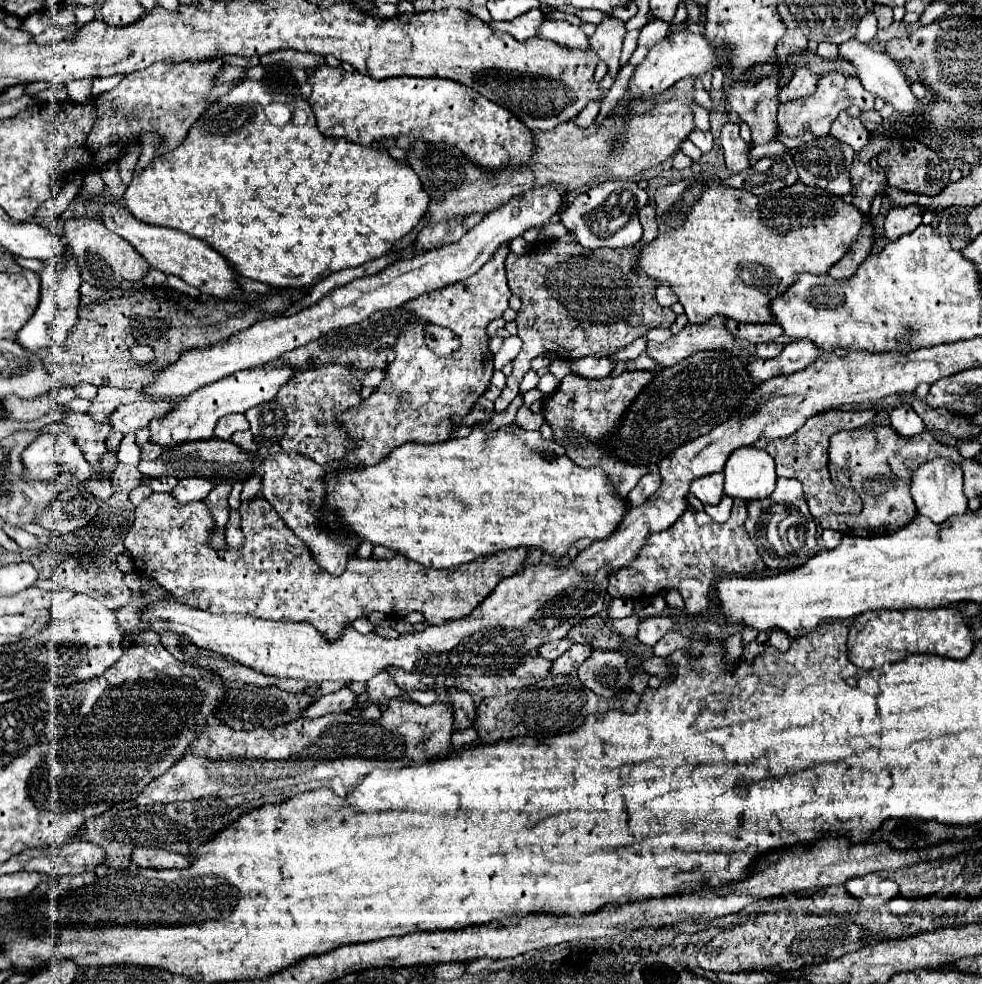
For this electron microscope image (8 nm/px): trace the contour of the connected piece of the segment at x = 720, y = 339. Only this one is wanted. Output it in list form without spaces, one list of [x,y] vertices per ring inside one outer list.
[[[721,315],[711,317],[705,323],[687,323],[677,335],[673,335],[665,343],[647,343],[647,355],[663,367],[675,365],[685,357],[701,351],[701,349],[731,349],[741,357],[749,357],[755,353],[755,345],[747,341],[735,341],[731,333],[725,329],[725,319]]]

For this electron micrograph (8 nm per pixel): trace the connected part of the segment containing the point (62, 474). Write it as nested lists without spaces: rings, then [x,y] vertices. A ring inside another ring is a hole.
[[[69,433],[59,435],[41,435],[37,437],[21,455],[21,463],[25,467],[23,481],[53,481],[57,485],[63,485],[65,489],[71,489],[75,485],[83,485],[91,479],[91,465],[83,459],[83,453],[79,451],[77,443]]]

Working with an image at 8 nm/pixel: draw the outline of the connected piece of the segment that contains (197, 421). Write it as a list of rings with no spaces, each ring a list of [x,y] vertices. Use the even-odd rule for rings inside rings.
[[[261,367],[261,369],[251,369],[251,371],[237,371],[207,387],[201,387],[199,391],[193,391],[189,397],[185,397],[171,413],[149,423],[151,441],[163,449],[169,449],[181,443],[211,439],[213,429],[221,417],[229,413],[245,413],[247,409],[273,399],[279,387],[291,379],[291,375],[293,375],[293,369],[289,367],[277,367],[277,369]]]

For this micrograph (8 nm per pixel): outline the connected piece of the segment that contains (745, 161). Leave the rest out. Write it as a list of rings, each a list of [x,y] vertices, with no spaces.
[[[725,123],[719,141],[725,153],[725,163],[733,173],[751,167],[751,145],[739,137],[739,123]]]

